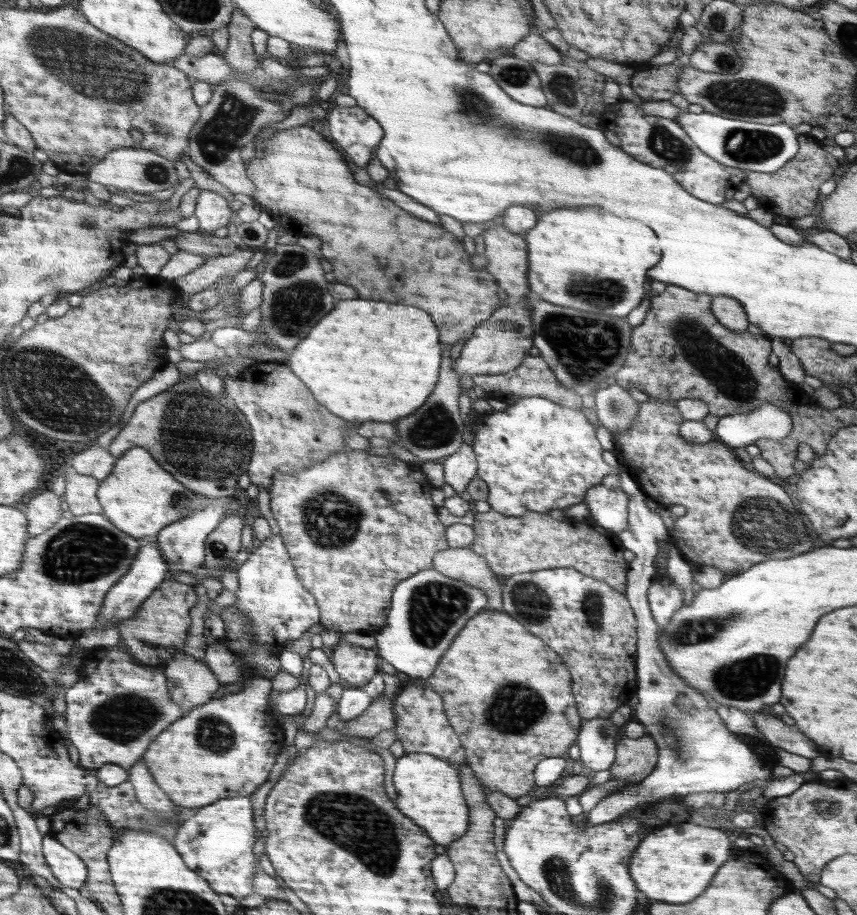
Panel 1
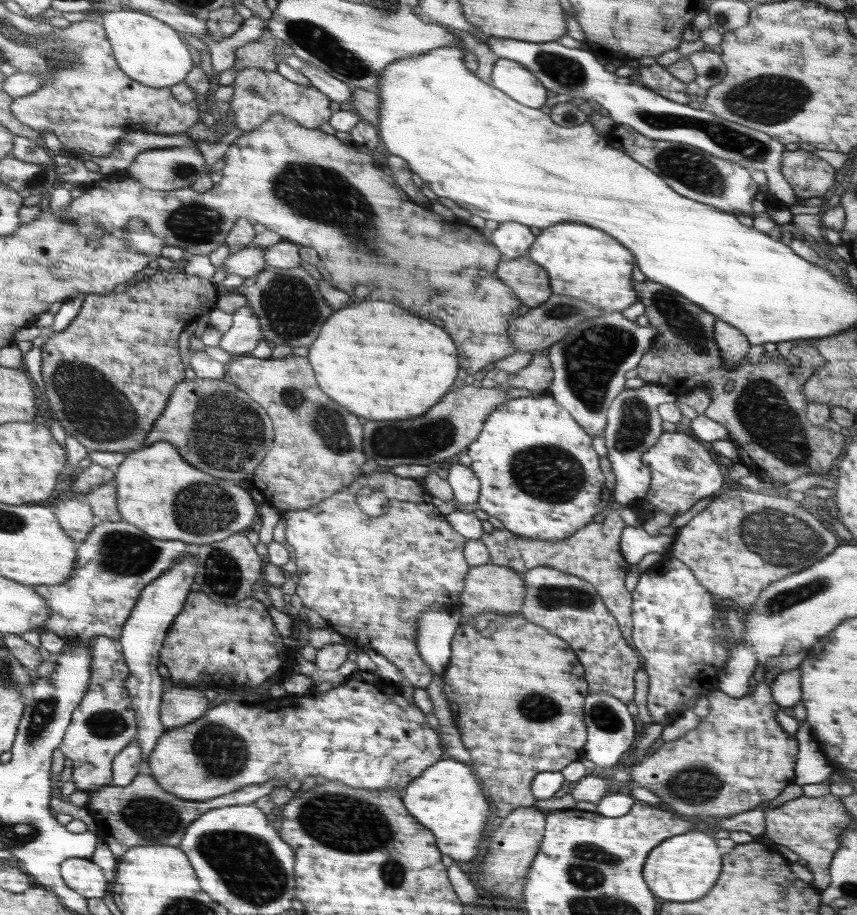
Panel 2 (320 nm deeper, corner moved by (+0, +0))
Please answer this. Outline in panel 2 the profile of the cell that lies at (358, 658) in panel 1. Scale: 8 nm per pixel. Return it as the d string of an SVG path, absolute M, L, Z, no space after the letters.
M358 670L347 676L342 685L334 686L333 689L324 693L316 691L314 698L310 698L310 695L302 696L302 700L304 700L306 706L302 704L302 706L296 706L296 708L282 708L282 710L266 710L266 708L260 708L260 705L242 706L238 702L226 702L226 704L220 704L216 708L210 708L196 721L166 731L158 741L156 748L149 754L144 771L154 778L164 790L168 790L170 794L176 794L180 798L186 798L186 800L208 800L208 798L216 798L216 796L224 796L224 794L230 794L230 792L236 792L236 790L242 788L245 789L249 785L264 785L265 782L274 778L281 778L286 785L292 778L297 778L303 783L308 776L315 776L320 780L337 780L338 782L344 782L346 786L354 786L354 788L368 788L368 790L372 790L372 788L376 788L376 790L378 788L380 790L384 790L384 788L386 790L396 789L402 794L406 786L410 785L410 782L418 778L429 766L442 760L445 755L445 750L441 745L441 736L428 725L425 712L419 709L415 703L406 701L396 687L378 676L376 672L367 673Z

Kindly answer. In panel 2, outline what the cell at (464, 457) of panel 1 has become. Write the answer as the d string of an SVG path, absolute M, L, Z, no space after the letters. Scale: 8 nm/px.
M460 461L450 467L446 480L453 490L456 502L460 505L469 507L479 499L480 481L474 471L470 467L460 465Z

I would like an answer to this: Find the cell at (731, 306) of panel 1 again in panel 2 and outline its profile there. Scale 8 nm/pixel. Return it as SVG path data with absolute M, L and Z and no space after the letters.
M718 319L715 323L715 340L726 369L734 369L735 366L747 360L746 356L751 348L750 342L734 326Z

